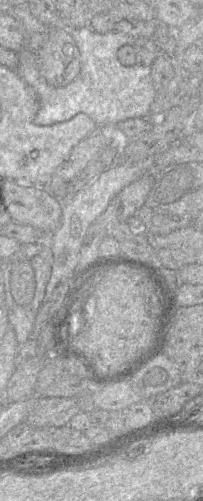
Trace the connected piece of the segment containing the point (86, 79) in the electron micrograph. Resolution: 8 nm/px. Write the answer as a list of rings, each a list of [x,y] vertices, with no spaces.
[[[90,27],[70,29],[80,52],[81,70],[68,85],[54,87],[47,83],[39,70],[38,54],[23,48],[18,52],[18,75],[35,91],[39,109],[34,123],[50,126],[68,121],[79,113],[89,116],[100,128],[114,128],[130,118],[149,118],[156,90],[151,78],[151,67],[123,66],[118,58],[120,47],[133,45],[136,38],[123,32],[97,33]]]

